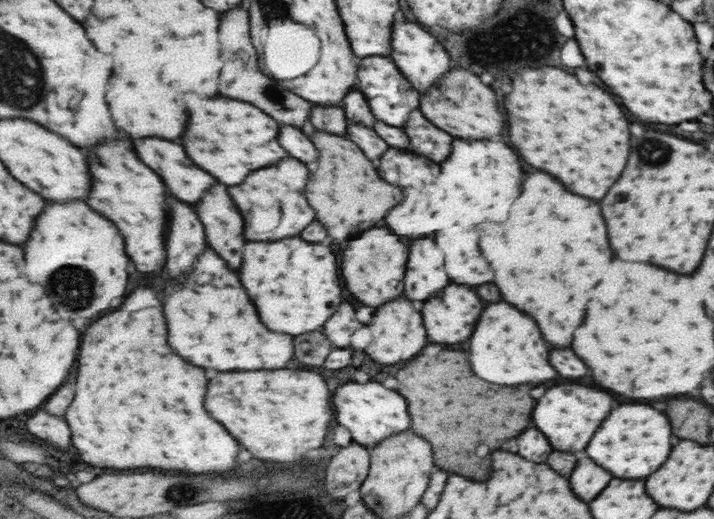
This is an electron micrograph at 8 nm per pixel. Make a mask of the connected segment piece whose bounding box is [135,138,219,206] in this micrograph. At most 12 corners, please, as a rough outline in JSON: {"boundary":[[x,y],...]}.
{"boundary":[[159,138],[135,140],[137,154],[165,180],[171,196],[191,206],[219,184]]}

